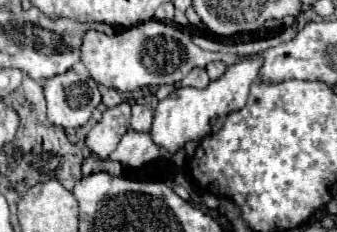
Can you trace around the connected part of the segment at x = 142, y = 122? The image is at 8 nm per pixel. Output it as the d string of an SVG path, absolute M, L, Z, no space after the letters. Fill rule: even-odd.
M140 103L132 105L132 125L130 125L132 129L148 131L152 125L152 119L154 119L152 109L148 109L146 105L140 105Z

